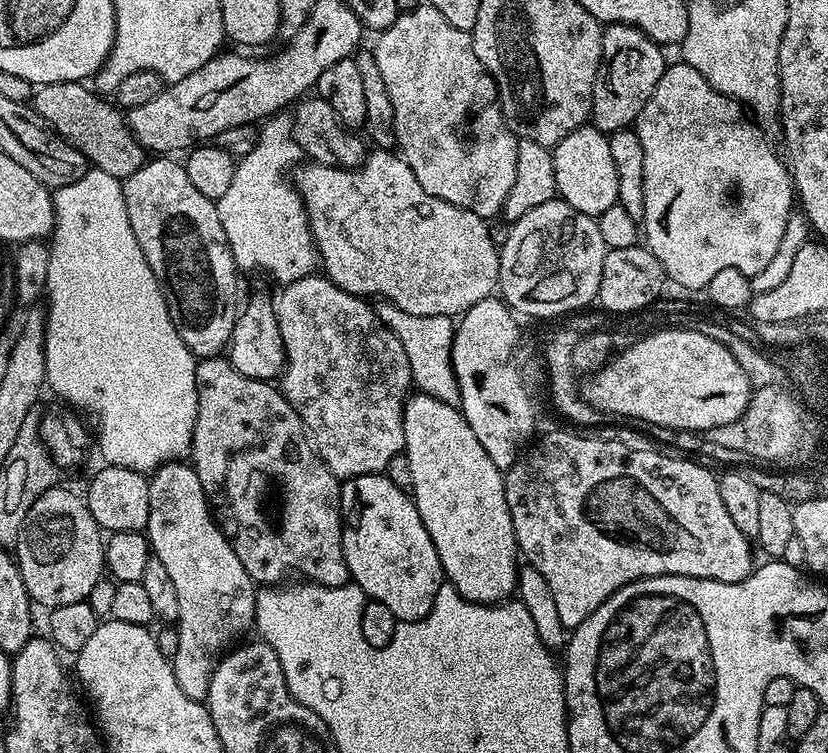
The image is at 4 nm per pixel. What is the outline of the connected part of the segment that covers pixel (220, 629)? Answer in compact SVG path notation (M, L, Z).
M191 463L160 465L151 473L148 489L148 543L152 555L166 566L178 593L180 633L176 636L176 653L170 656L174 678L178 678L178 686L182 686L186 698L204 702L208 699L210 678L217 662L241 639L239 636L247 628L249 631L253 627L258 588L220 531Z

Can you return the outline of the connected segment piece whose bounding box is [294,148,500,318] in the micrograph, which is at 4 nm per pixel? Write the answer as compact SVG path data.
M376 148L369 151L365 155L364 163L356 168L335 168L334 166L326 166L325 164L315 162L301 163L294 172L294 187L304 200L304 208L308 211L308 224L312 227L312 237L316 239L318 260L322 265L323 275L327 276L329 280L333 280L342 290L346 290L355 296L363 296L365 298L380 296L376 298L398 306L398 310L402 310L406 314L450 316L456 318L466 310L470 310L470 306L489 299L497 291L500 282L500 254L498 244L497 241L492 241L492 236L488 233L489 225L486 222L478 222L478 219L476 220L476 238L458 238L460 242L456 242L456 238L424 238L420 242L420 240L414 240L414 238L408 238L408 236L390 236L390 230L386 230L386 228L382 228L378 224L386 224L386 216L390 214L390 206L396 202L396 194L402 192L402 190L406 190L410 184L414 184L412 182L413 178L414 170L410 170L410 166L406 166L406 162L399 154L386 148Z

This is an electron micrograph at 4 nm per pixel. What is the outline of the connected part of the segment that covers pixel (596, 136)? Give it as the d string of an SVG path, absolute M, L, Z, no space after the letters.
M591 126L574 130L556 144L552 157L559 199L574 206L574 210L595 218L618 202L618 174L614 170L614 158L610 155L610 142L605 133Z

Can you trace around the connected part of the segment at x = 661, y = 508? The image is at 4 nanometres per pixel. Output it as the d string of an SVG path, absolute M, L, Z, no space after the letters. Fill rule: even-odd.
M570 430L572 432L548 432L536 445L533 443L512 465L504 472L504 489L506 490L506 506L510 510L510 518L514 526L514 538L516 539L516 547L519 555L523 557L527 563L534 566L534 570L538 570L538 574L542 574L542 578L546 578L547 584L550 585L550 590L554 594L554 603L558 609L558 614L562 618L562 626L569 630L577 628L582 622L586 622L586 618L590 618L590 614L594 614L594 610L598 610L598 606L602 606L602 602L606 602L606 598L610 598L610 594L617 592L622 586L626 586L635 580L641 580L647 576L689 576L690 578L702 578L703 580L717 580L718 582L726 582L733 584L734 582L742 582L754 570L752 564L752 548L749 537L742 534L742 530L738 530L738 526L734 526L734 521L730 519L730 514L726 511L726 505L722 503L722 494L720 493L720 481L717 473L711 472L708 468L703 468L700 464L695 464L695 459L682 458L679 460L679 455L663 456L660 452L651 452L648 448L631 448L628 444L623 444L620 440L599 440L596 436L579 436L580 432Z

